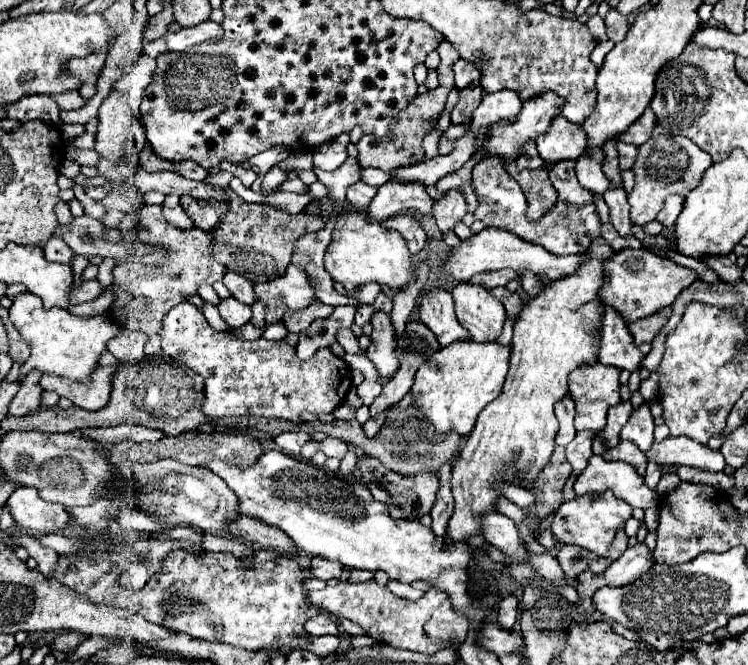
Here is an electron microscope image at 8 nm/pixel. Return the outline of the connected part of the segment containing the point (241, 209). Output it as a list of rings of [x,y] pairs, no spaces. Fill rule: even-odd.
[[[229,190],[229,212],[213,230],[215,238],[215,258],[225,264],[227,270],[233,270],[245,276],[251,282],[269,282],[279,278],[291,262],[293,248],[297,238],[309,232],[319,232],[325,226],[325,220],[317,214],[285,214],[269,204],[247,204]]]

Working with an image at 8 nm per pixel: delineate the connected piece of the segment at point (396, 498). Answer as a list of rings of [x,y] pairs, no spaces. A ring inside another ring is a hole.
[[[361,456],[357,462],[357,468],[363,474],[363,482],[367,482],[367,488],[371,494],[383,502],[389,508],[391,518],[399,520],[421,520],[425,514],[431,512],[435,500],[437,500],[437,490],[439,490],[439,480],[435,474],[417,474],[417,476],[401,476],[391,470],[387,470],[377,458],[371,456]]]

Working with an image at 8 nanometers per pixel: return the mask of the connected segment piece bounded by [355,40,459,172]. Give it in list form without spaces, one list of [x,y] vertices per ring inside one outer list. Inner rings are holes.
[[[443,40],[439,44],[439,56],[441,56],[441,64],[437,68],[439,74],[439,86],[435,90],[429,90],[425,94],[417,94],[415,100],[411,102],[411,106],[407,106],[405,110],[399,112],[399,122],[395,122],[395,126],[391,126],[391,134],[387,134],[387,138],[375,138],[371,134],[363,134],[361,140],[355,144],[357,148],[357,160],[361,164],[361,168],[379,168],[383,172],[391,172],[395,168],[403,168],[403,166],[413,166],[425,160],[425,152],[423,152],[423,138],[427,136],[427,132],[439,130],[437,124],[433,124],[435,118],[439,118],[439,114],[445,108],[447,102],[447,94],[453,90],[453,62],[459,58],[459,54],[451,48],[451,44],[447,40]]]

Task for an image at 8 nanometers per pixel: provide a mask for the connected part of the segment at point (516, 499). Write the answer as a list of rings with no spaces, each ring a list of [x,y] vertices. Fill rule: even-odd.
[[[509,483],[498,484],[497,488],[503,496],[522,508],[528,508],[535,504],[534,493],[530,490]]]

